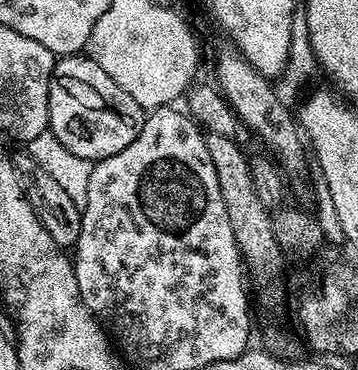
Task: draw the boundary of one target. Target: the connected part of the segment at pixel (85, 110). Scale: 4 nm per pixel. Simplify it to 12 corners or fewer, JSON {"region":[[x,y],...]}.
{"region":[[80,53],[57,58],[48,130],[93,161],[138,137],[145,108]]}

